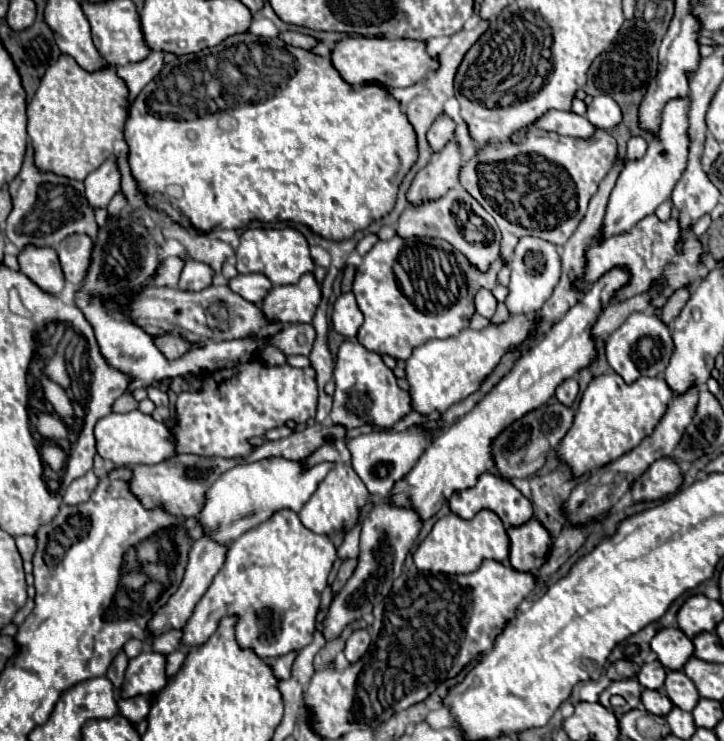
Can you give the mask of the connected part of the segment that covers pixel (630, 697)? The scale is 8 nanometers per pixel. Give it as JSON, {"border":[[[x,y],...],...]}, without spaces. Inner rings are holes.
{"border":[[[636,678],[616,680],[616,682],[610,682],[610,686],[600,694],[600,700],[598,702],[604,708],[610,708],[610,696],[620,694],[620,696],[624,696],[626,704],[622,708],[618,708],[616,714],[622,714],[626,710],[632,710],[632,708],[638,708],[640,706],[640,692],[642,692],[642,686],[640,686],[640,682],[636,682]]]}

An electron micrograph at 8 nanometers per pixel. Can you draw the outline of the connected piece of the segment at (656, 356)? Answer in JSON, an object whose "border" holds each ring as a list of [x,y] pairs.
{"border":[[[636,312],[626,318],[626,322],[616,328],[606,340],[606,356],[616,374],[624,378],[626,384],[632,384],[640,376],[662,376],[668,360],[672,356],[672,332],[654,312]]]}

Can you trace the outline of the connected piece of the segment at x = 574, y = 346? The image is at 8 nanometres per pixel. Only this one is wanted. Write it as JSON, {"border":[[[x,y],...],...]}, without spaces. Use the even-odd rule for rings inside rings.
{"border":[[[616,266],[616,270],[608,270],[608,274],[602,274],[596,282],[592,282],[582,298],[550,328],[550,332],[536,340],[532,348],[528,348],[518,358],[514,368],[464,418],[454,422],[448,430],[432,440],[416,466],[400,482],[396,482],[392,490],[392,502],[396,506],[416,508],[422,520],[426,520],[442,508],[446,498],[458,490],[472,488],[482,472],[492,470],[492,440],[514,420],[546,404],[554,396],[558,384],[562,384],[566,378],[572,378],[596,360],[598,350],[596,338],[592,336],[592,322],[596,322],[602,310],[612,302],[616,290],[624,288],[626,284],[628,270],[624,270],[624,266]]]}

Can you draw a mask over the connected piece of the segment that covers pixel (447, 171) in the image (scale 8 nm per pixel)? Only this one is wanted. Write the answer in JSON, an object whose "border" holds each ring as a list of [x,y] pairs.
{"border":[[[448,142],[446,148],[434,158],[436,162],[428,162],[414,178],[408,190],[408,202],[418,206],[428,200],[442,198],[450,188],[458,184],[460,172],[460,150],[456,142]]]}

